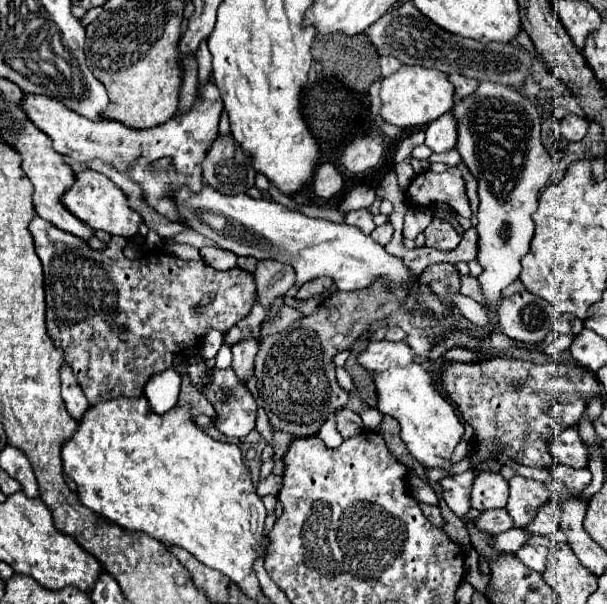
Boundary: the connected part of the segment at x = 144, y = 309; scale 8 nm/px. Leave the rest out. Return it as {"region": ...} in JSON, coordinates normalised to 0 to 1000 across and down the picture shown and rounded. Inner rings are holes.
{"region":[[[63,356],[49,369],[49,386],[56,392],[59,422],[72,442],[79,555],[89,565],[89,575],[105,581],[105,598],[119,608],[148,671],[171,661],[188,661],[188,654],[231,657],[247,621],[280,611],[287,591],[326,575],[346,545],[359,545],[366,551],[379,548],[415,515],[415,505],[422,502],[418,455],[392,442],[359,449],[339,439],[333,429],[303,432],[283,422],[267,422],[267,432],[247,422],[234,432],[217,432],[201,419],[204,392],[188,389],[181,399],[175,399],[171,412],[155,416],[138,396],[92,379]],[[336,488],[353,488],[353,495],[346,505],[329,508]]]}

